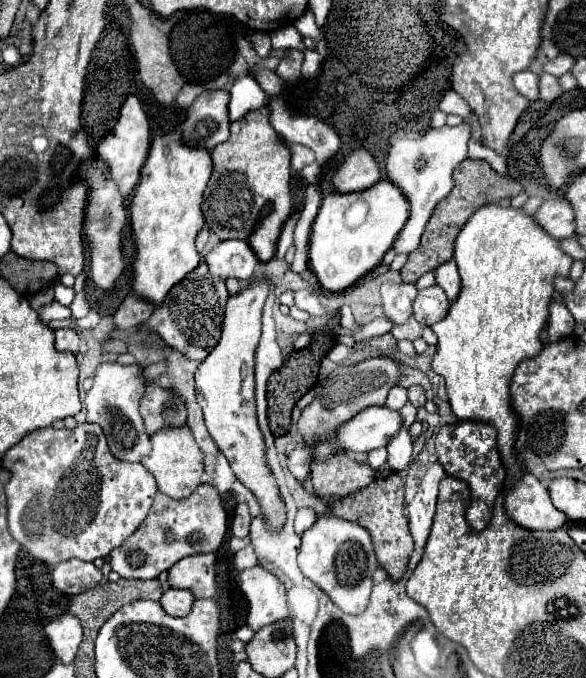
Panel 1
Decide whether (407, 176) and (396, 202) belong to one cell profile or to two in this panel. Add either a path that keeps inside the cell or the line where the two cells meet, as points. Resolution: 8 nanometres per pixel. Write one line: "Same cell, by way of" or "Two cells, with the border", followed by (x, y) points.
Two cells, with the border (385, 177), (394, 185), (397, 185), (398, 189), (402, 190), (410, 204), (410, 214), (407, 223), (399, 232), (393, 247)

